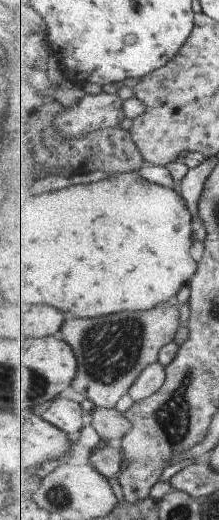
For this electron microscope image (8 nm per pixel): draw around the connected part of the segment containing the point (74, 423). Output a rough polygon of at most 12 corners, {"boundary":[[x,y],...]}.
{"boundary":[[56,398],[40,413],[69,436],[79,435],[88,421],[80,404]]}

